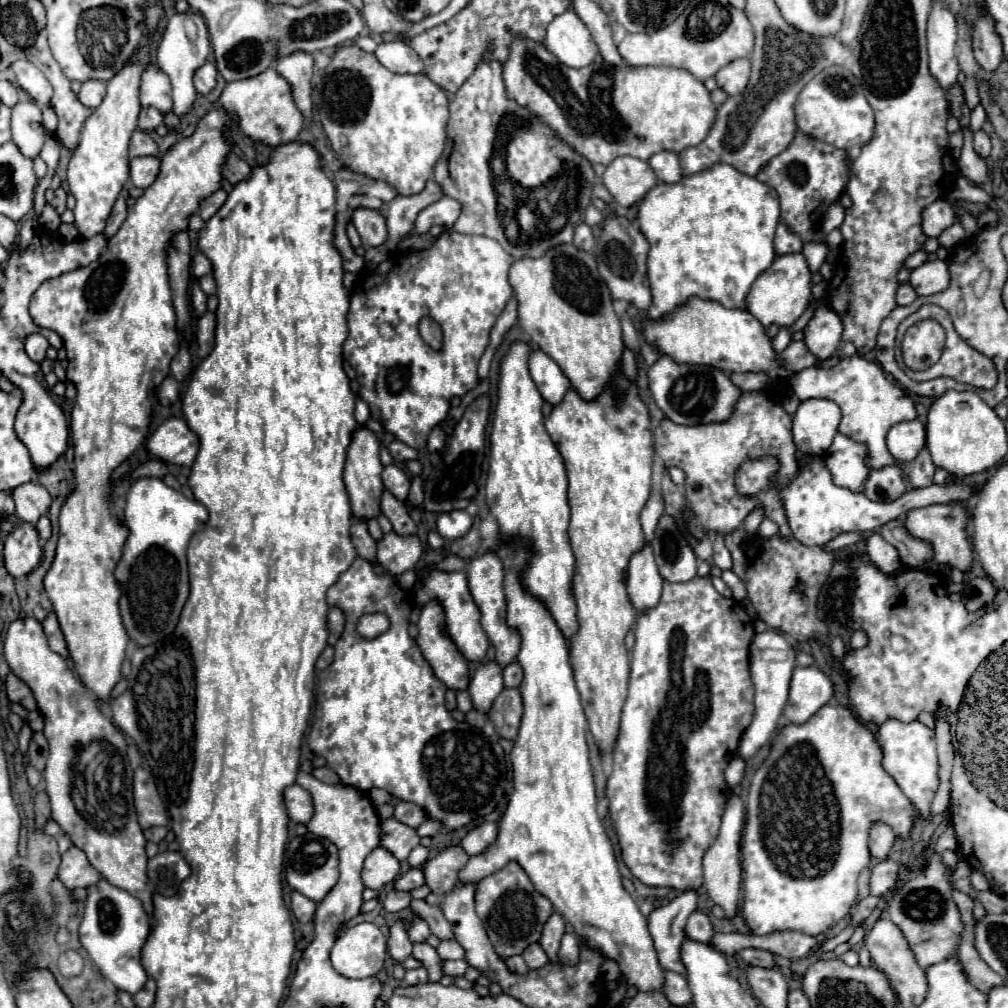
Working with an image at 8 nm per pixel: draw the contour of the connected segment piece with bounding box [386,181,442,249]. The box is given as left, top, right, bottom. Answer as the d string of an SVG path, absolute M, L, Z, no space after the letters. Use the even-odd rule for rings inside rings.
M428 181L426 189L418 195L410 197L396 197L386 213L386 225L388 225L388 241L386 245L394 249L402 239L406 239L414 229L416 215L428 207L430 203L438 201L442 197L442 191L438 189L438 183Z

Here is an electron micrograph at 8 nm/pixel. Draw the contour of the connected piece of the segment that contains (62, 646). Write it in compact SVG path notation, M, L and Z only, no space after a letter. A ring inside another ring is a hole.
M50 613L50 617L46 617L46 621L42 621L42 627L44 627L44 633L48 637L48 645L54 653L62 655L62 657L70 657L70 651L66 647L66 639L64 639L64 633L60 629L60 623L56 619L54 613Z

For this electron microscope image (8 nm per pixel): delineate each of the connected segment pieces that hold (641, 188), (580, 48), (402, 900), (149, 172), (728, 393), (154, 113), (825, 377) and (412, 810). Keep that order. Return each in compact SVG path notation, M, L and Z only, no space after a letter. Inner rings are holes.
M616 157L606 167L602 181L618 205L630 207L640 201L658 179L646 161L636 157Z
M572 9L554 17L554 21L548 25L544 45L572 69L590 65L598 53L588 27Z
M392 889L392 891L384 897L384 909L390 911L390 913L408 909L410 903L412 903L412 893L410 893L410 891L398 891L398 889Z
M134 157L130 161L130 177L132 177L132 183L136 187L142 187L142 189L148 189L154 179L158 177L160 173L160 159L158 157Z
M662 355L648 369L648 379L656 405L670 421L678 425L726 423L732 417L736 401L742 397L742 391L730 381L724 371L706 365L680 365L668 355Z
M144 107L138 117L138 127L144 131L152 131L162 123L162 119L164 119L164 115L156 107Z
M852 355L840 359L840 363L830 369L810 367L794 375L792 389L800 401L806 401L810 397L836 401L836 405L842 409L842 421L838 431L854 441L862 441L870 449L872 469L882 469L896 463L886 449L886 433L892 425L900 421L916 419L916 407L912 397L894 379L890 379L878 363L872 363L862 355Z
M400 801L396 807L394 807L394 819L418 829L426 819L428 815L424 813L424 809L416 803L408 803L408 801Z

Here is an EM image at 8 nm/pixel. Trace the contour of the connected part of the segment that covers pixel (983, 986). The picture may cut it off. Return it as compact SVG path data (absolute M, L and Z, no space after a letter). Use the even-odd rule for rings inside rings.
M960 895L956 899L962 923L964 923L964 931L962 931L962 939L960 939L960 947L958 947L958 955L960 955L960 963L964 965L970 983L976 985L980 991L990 991L994 987L1004 985L1004 977L1000 977L998 973L994 973L978 955L978 951L974 949L974 917L972 917L972 907L974 901L968 895Z

